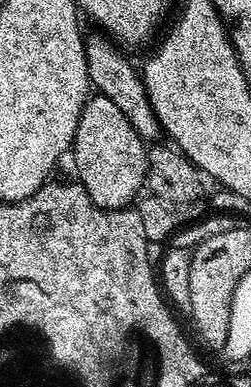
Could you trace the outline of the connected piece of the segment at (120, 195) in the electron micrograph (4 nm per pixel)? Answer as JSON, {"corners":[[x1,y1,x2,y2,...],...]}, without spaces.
{"corners":[[100,93,88,97,77,124,73,155,79,169,78,185,89,192,93,204,103,210,130,207,140,197,147,181,147,152,144,139,140,138,133,124,129,124,125,112,121,112,113,100]]}

